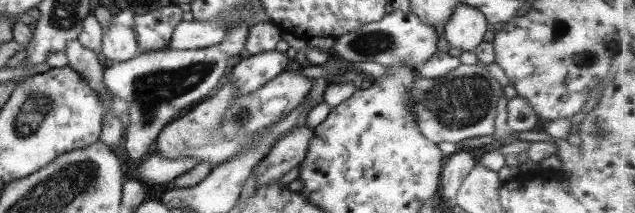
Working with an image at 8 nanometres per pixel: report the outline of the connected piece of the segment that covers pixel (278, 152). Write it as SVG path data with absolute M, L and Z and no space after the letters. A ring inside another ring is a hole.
M301 125L277 139L269 153L256 166L256 187L263 183L269 185L269 181L278 181L292 167L300 164L312 137L313 130L309 126Z

